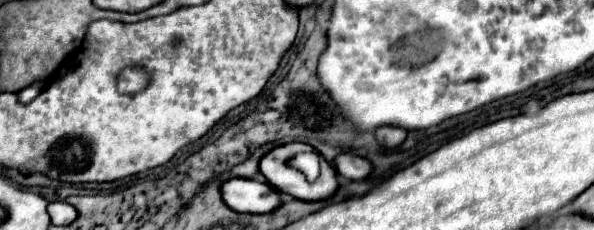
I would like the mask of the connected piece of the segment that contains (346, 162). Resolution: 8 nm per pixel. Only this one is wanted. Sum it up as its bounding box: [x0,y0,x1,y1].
[334,152,372,180]

